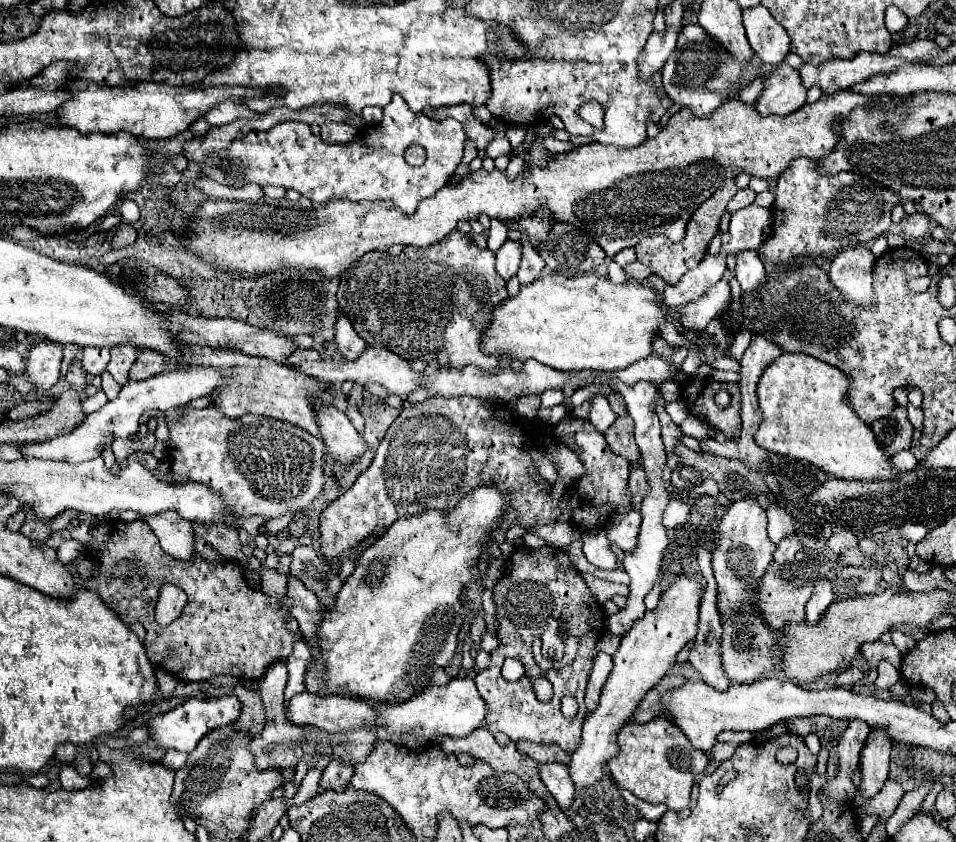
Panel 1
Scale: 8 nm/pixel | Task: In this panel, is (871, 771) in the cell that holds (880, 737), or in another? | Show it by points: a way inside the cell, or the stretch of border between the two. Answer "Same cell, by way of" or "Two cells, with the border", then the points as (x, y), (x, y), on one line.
Same cell, by way of (871, 754)

